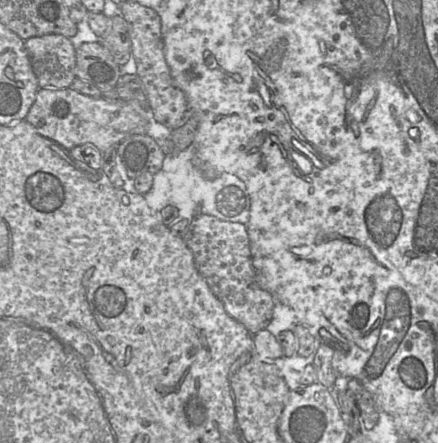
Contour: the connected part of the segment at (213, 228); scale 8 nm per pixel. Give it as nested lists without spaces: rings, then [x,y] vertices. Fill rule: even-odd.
[[[196,215],[190,220],[183,240],[192,251],[198,272],[221,302],[225,311],[251,334],[266,329],[273,316],[273,296],[260,282],[249,241],[247,225],[220,220],[212,215]]]

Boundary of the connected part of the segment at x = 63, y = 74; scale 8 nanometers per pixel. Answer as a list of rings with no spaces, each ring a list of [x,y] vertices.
[[[47,34],[24,40],[40,88],[68,88],[76,78],[76,53],[71,40]]]

